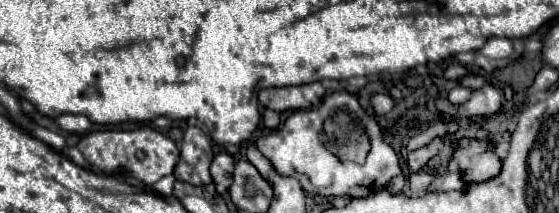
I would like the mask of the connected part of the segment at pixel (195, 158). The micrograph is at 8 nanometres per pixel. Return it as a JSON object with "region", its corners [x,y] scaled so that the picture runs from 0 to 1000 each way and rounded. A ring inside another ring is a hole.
{"region":[[[340,592],[329,620],[329,657],[322,685],[322,751],[311,789],[311,826],[347,873],[376,864],[379,826],[372,789],[379,742],[383,742],[383,704],[369,629],[354,592]]]}

